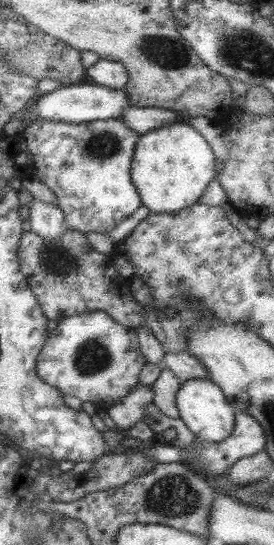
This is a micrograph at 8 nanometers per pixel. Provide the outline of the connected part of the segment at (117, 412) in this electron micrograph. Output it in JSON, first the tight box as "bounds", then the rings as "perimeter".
{"bounds":[107,383,153,433],"perimeter":[[[138,383],[130,390],[130,394],[110,407],[107,412],[118,431],[126,433],[137,421],[140,421],[144,417],[148,403],[153,403],[152,397],[152,388]]]}

